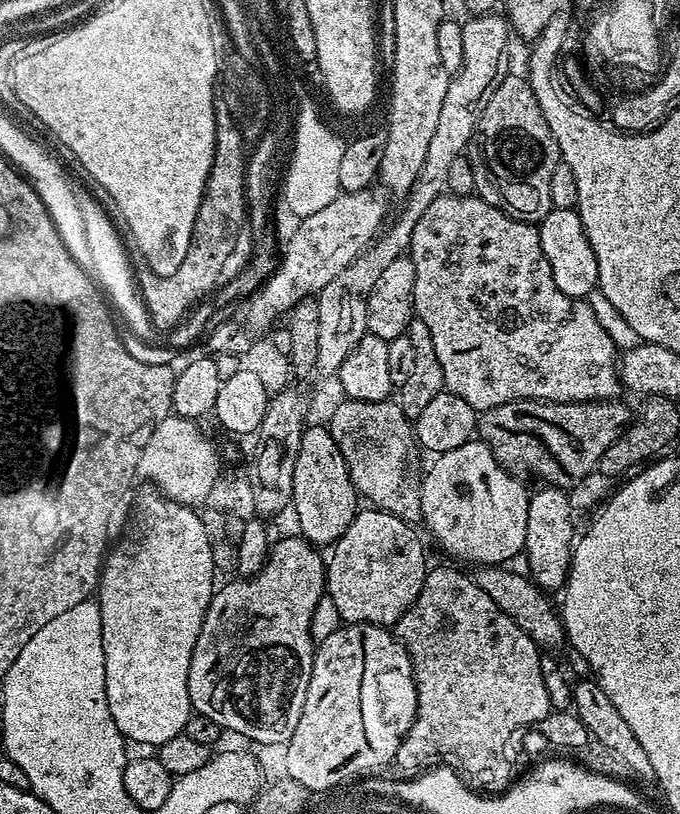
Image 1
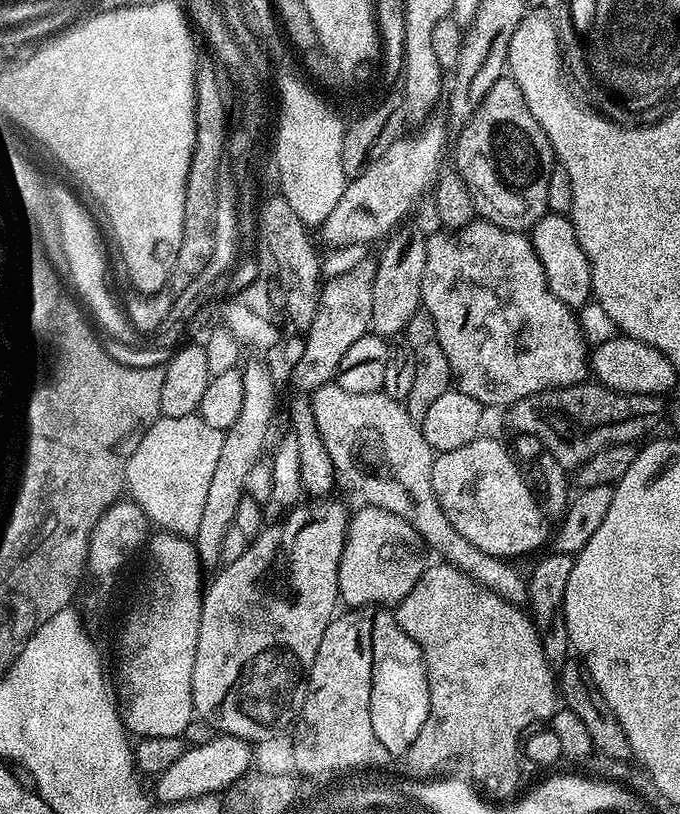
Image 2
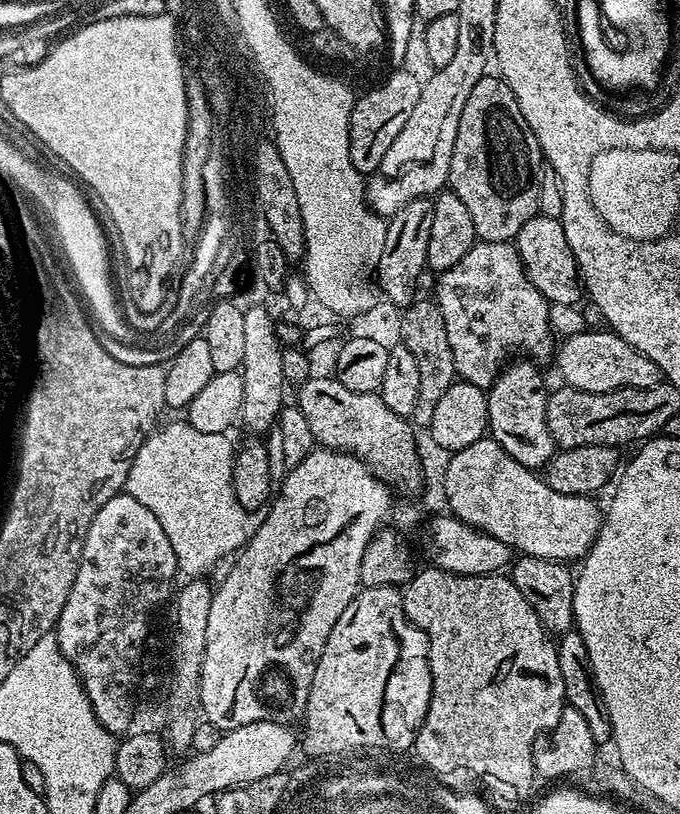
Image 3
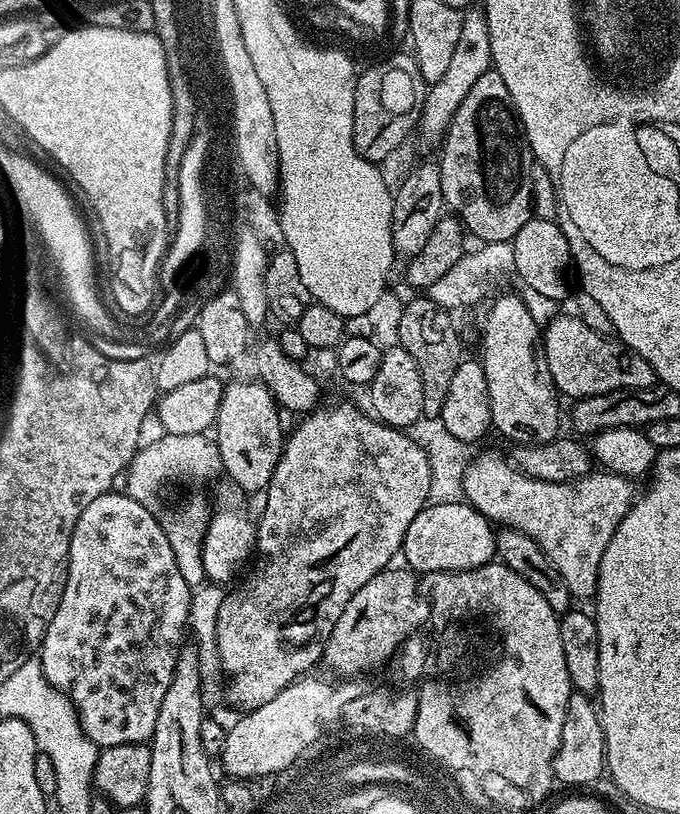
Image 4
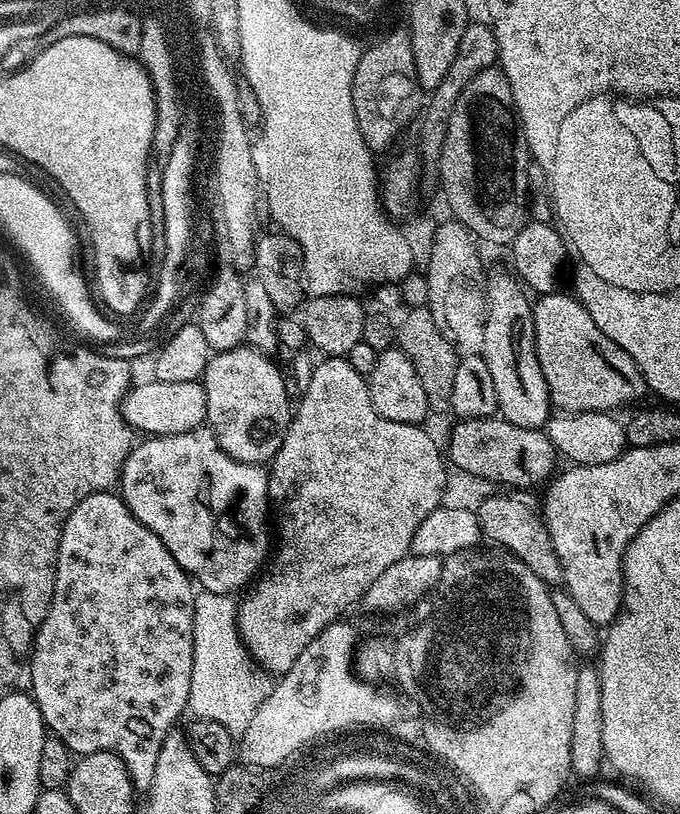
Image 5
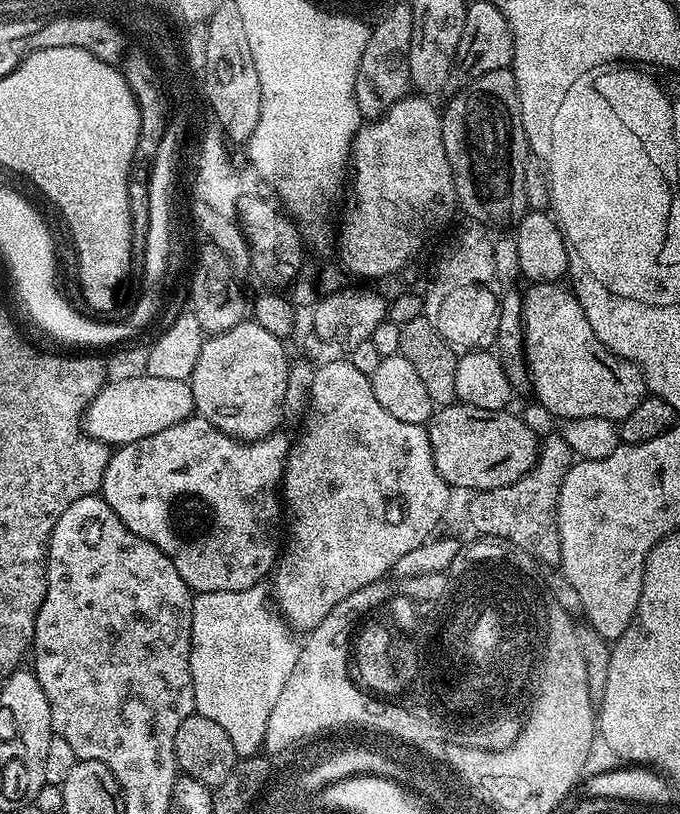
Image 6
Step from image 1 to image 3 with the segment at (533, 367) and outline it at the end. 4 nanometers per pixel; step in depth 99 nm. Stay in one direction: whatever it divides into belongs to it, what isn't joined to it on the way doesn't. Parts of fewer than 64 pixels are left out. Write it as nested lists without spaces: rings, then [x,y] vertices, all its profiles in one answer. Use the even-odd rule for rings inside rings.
[[[480,240],[470,250],[466,250],[466,254],[454,262],[454,266],[439,273],[435,279],[434,303],[440,307],[442,322],[446,322],[446,339],[450,341],[450,354],[454,354],[456,375],[460,380],[485,390],[491,388],[496,377],[509,363],[508,355],[511,352],[520,352],[516,354],[523,354],[533,362],[553,359],[554,331],[548,313],[550,305],[546,298],[542,298],[542,294],[538,294],[538,290],[534,290],[515,243]]]

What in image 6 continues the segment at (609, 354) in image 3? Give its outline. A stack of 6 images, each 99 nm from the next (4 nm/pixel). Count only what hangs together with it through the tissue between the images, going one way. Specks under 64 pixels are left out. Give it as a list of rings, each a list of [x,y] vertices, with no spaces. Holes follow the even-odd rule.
[[[532,284],[529,292],[523,293],[524,302],[524,357],[528,363],[530,388],[536,391],[540,404],[560,422],[578,418],[604,418],[622,421],[646,395],[644,376],[630,361],[615,356],[594,334],[586,314],[578,302],[576,293],[567,287],[555,284]]]

